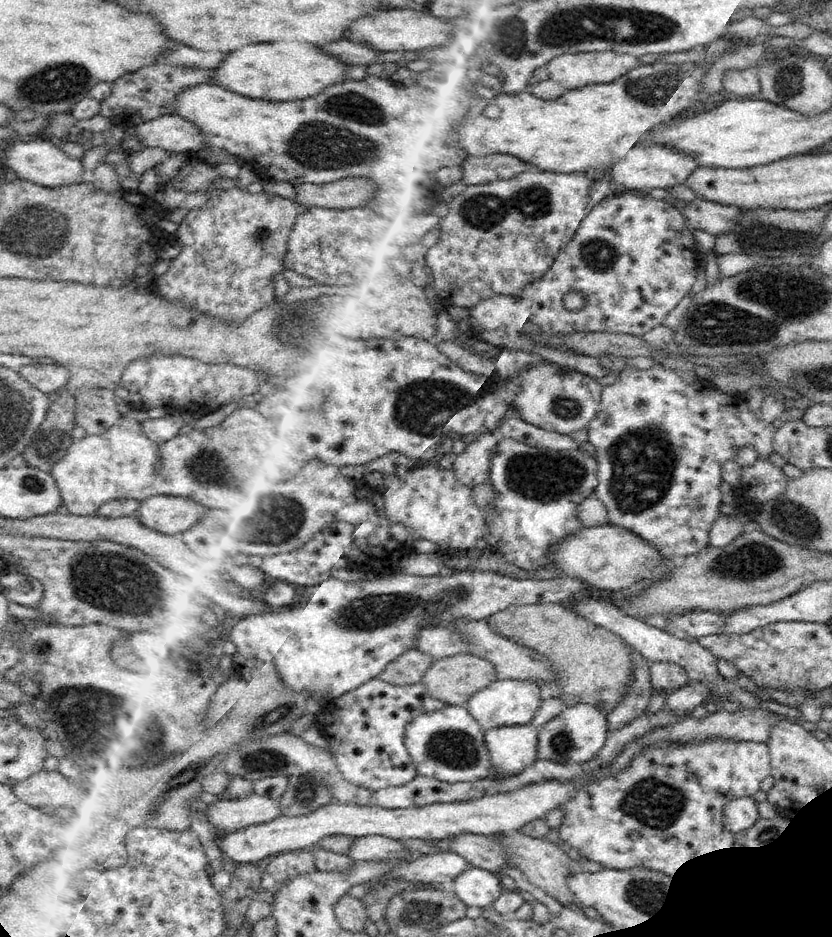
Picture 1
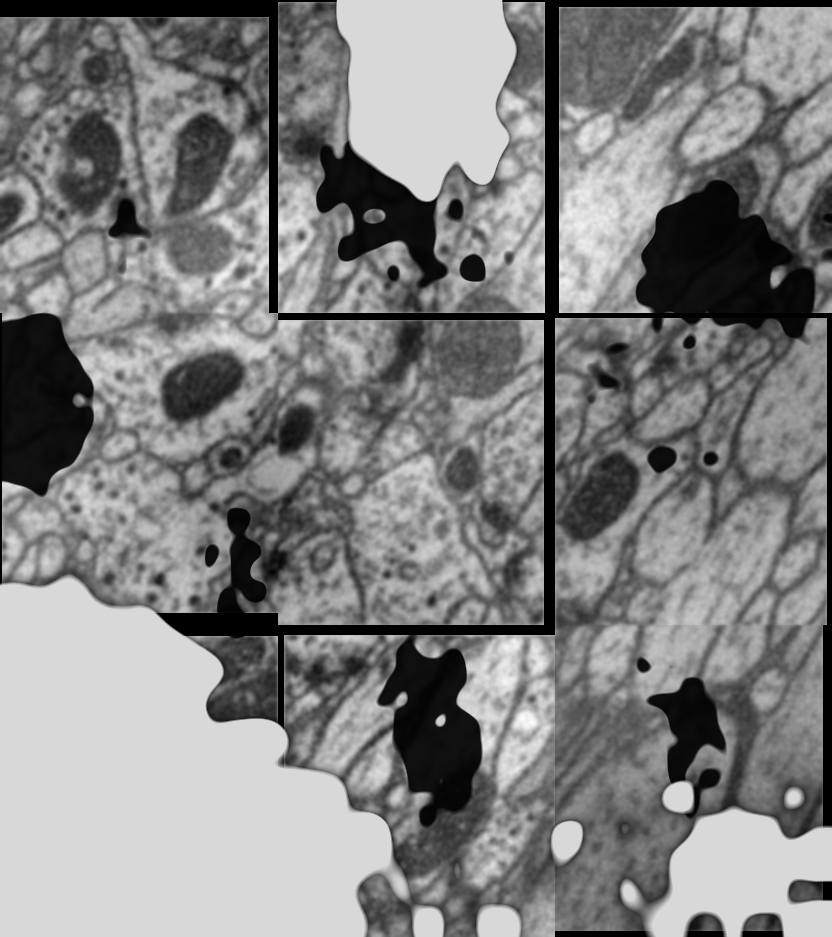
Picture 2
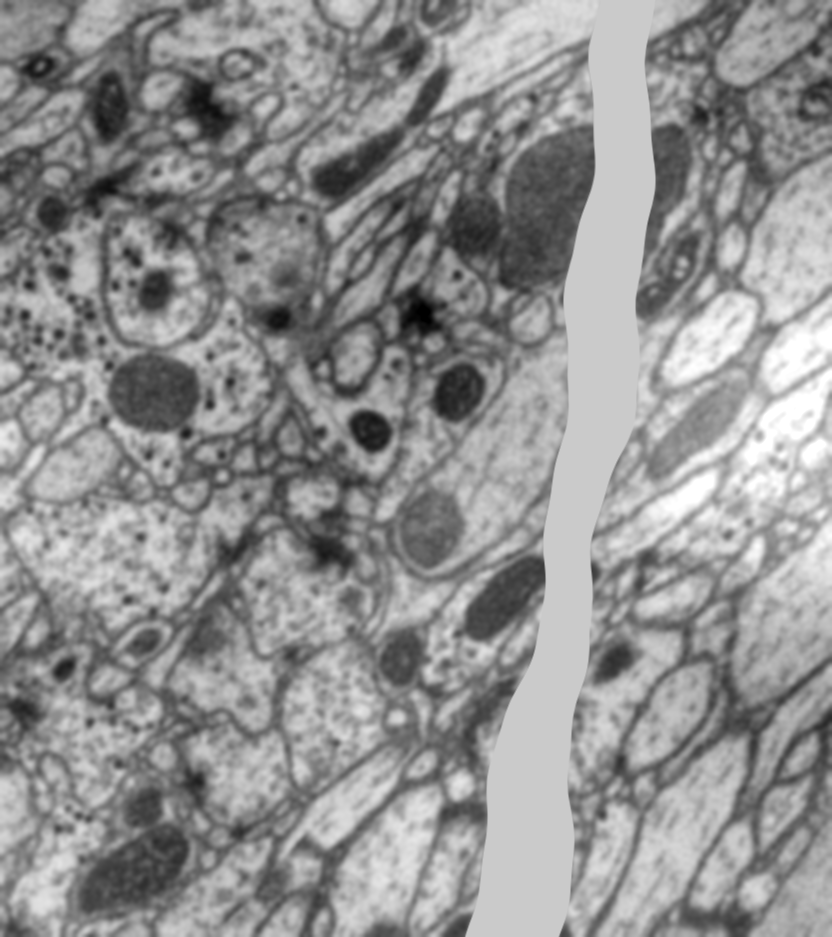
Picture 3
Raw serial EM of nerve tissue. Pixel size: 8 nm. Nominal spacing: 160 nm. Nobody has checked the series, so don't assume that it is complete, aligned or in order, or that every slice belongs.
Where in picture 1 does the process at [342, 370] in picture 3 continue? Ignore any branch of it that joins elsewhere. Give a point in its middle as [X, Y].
[171, 514]

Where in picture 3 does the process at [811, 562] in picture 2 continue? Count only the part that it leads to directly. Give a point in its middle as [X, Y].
[806, 754]

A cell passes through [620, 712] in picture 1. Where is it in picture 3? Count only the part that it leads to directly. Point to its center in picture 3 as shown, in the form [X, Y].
[126, 560]

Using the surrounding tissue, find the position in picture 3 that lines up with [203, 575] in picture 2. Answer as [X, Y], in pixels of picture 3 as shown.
[123, 747]

